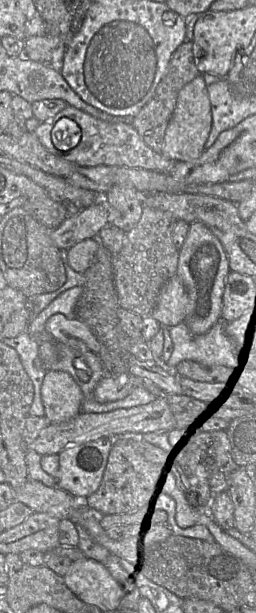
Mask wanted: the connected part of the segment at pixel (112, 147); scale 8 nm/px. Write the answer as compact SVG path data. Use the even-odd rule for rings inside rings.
M70 105L64 107L64 109L57 113L52 119L35 123L33 133L41 144L51 153L80 166L116 165L167 172L176 162L150 148L143 141L130 121L102 120ZM55 118L58 118L58 120L64 118L67 121L73 122L77 127L77 135L79 135L80 140L73 149L66 153L60 153L51 141L50 134L56 123Z

